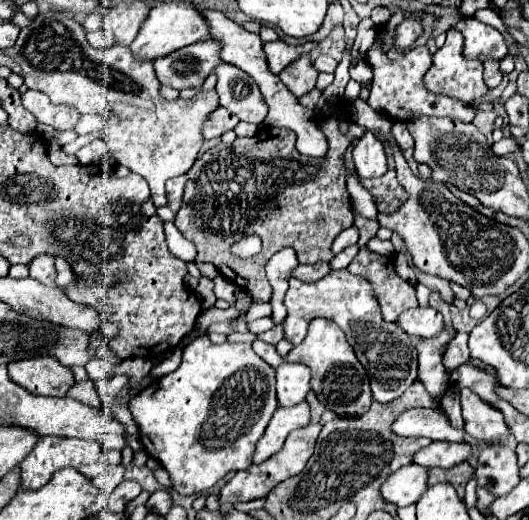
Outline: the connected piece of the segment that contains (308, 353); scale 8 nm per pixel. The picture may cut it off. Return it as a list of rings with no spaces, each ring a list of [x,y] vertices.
[[[313,320],[309,324],[307,336],[301,344],[297,344],[287,356],[287,362],[301,362],[311,368],[311,388],[317,394],[319,402],[323,402],[329,410],[339,416],[361,416],[373,402],[369,380],[365,368],[359,364],[353,348],[347,344],[343,330],[333,320]]]

